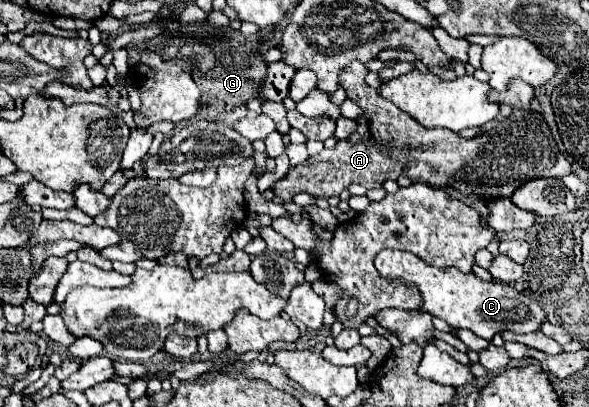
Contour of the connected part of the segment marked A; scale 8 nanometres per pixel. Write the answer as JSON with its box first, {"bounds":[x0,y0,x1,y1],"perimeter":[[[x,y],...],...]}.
{"bounds":[274,62,572,200],"perimeter":[[[352,62],[340,74],[340,86],[346,90],[348,98],[356,100],[364,114],[358,118],[360,128],[346,140],[336,144],[334,150],[322,150],[310,156],[296,168],[288,172],[284,180],[274,184],[274,192],[284,200],[292,200],[296,194],[306,192],[314,198],[328,200],[330,196],[340,196],[350,184],[360,184],[364,188],[380,188],[387,180],[398,180],[400,176],[412,178],[412,182],[428,182],[436,186],[454,186],[464,194],[474,194],[480,198],[508,198],[512,192],[534,178],[562,178],[572,172],[570,162],[560,152],[556,140],[550,134],[548,124],[540,114],[540,144],[532,144],[532,130],[518,130],[518,110],[512,110],[506,124],[502,122],[490,134],[482,138],[468,140],[468,158],[458,158],[464,140],[442,128],[426,130],[418,120],[396,108],[390,100],[382,98],[376,88],[366,84],[368,68],[362,62]]]}

